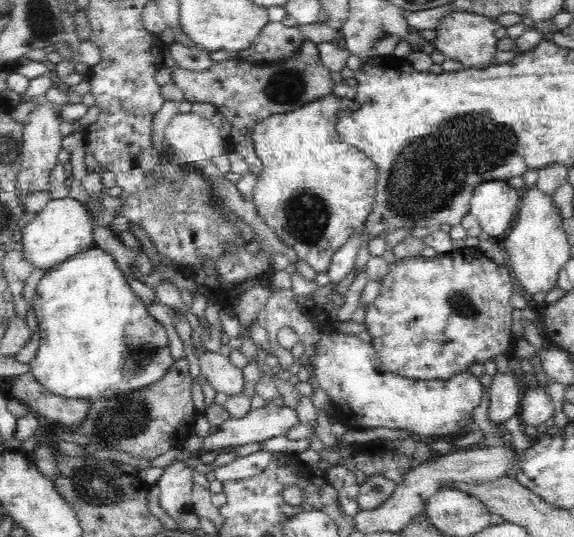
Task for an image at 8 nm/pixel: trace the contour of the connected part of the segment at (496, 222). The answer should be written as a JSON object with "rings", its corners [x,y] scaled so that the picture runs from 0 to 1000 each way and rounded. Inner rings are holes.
{"rings":[[[848,337],[831,345],[817,393],[833,410],[843,439],[855,443],[883,432],[908,363],[909,356],[883,337]]]}

